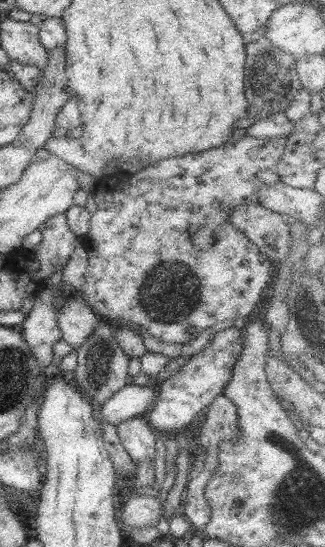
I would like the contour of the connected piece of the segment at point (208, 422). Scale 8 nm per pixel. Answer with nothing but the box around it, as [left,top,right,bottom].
[200,393,240,475]

